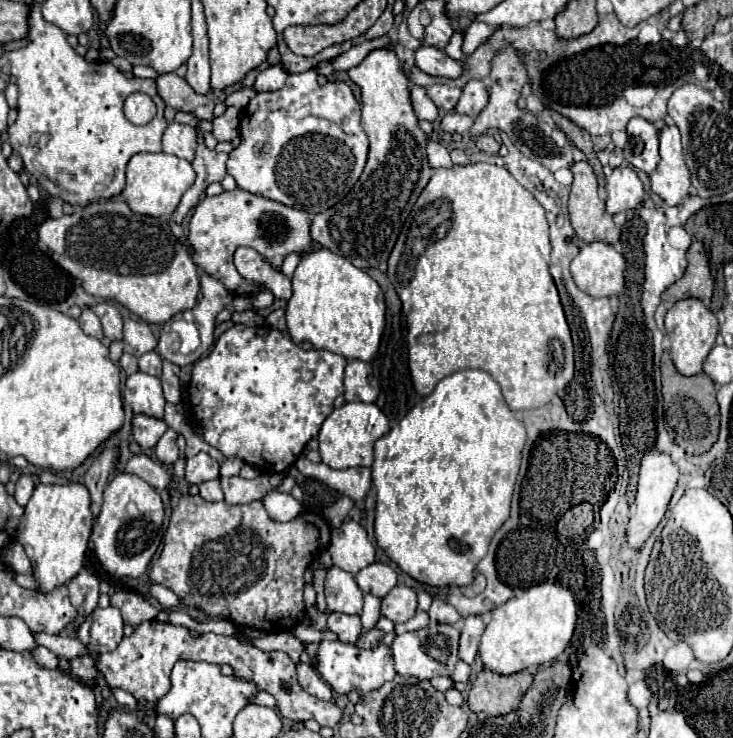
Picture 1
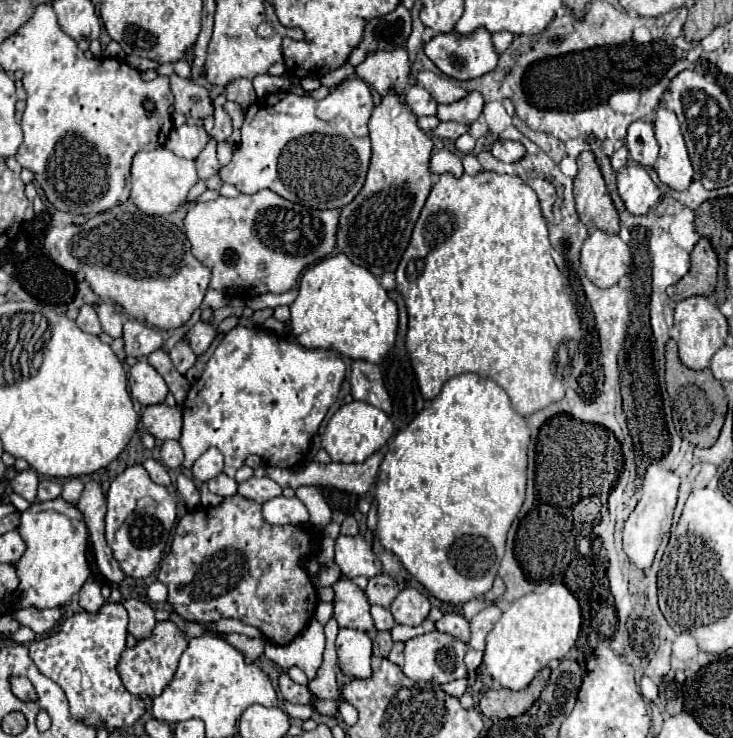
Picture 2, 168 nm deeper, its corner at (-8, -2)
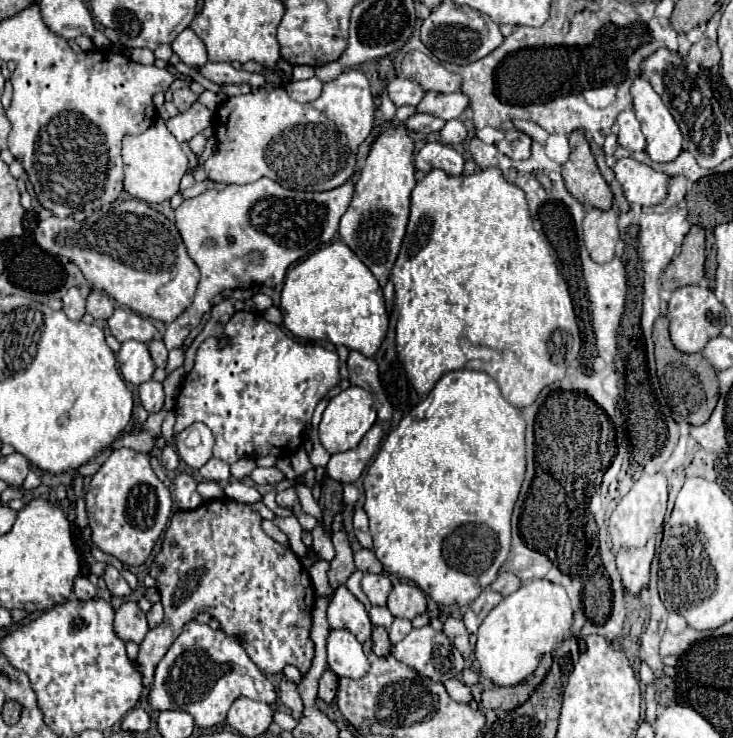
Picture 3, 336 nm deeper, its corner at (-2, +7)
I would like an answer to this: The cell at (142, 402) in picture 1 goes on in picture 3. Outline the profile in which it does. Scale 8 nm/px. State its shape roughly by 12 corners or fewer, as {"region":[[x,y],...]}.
{"region":[[136,340],[118,352],[124,380],[140,386],[156,370],[146,344]]}

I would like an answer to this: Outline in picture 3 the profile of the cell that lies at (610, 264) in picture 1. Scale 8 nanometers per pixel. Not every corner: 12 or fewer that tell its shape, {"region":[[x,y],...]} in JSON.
{"region":[[590,208],[584,244],[596,264],[614,258],[618,244],[614,210]]}

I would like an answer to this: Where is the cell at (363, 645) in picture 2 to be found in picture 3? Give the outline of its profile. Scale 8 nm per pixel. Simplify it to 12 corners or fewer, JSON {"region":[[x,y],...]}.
{"region":[[350,630],[328,636],[328,666],[340,678],[366,676],[370,664]]}

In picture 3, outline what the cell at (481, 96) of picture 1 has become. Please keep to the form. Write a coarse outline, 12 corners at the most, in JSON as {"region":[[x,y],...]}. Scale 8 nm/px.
{"region":[[426,92],[418,112],[460,118],[470,104],[464,92]]}

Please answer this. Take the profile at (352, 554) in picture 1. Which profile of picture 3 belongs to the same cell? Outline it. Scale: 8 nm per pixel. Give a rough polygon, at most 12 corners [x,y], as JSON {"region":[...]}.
{"region":[[360,548],[354,564],[362,572],[382,572],[374,552]]}

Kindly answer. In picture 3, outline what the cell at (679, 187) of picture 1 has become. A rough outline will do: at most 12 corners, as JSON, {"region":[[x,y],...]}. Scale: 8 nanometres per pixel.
{"region":[[644,76],[632,84],[634,112],[658,164],[676,160],[682,134]]}

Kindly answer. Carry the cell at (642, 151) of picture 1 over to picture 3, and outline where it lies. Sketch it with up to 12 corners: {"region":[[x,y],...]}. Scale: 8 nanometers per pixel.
{"region":[[624,110],[618,144],[630,152],[644,152],[646,138],[634,110]]}

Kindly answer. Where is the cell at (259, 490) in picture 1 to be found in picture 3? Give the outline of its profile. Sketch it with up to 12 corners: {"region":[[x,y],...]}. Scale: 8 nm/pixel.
{"region":[[254,468],[250,480],[258,486],[278,484],[284,474],[276,468]]}

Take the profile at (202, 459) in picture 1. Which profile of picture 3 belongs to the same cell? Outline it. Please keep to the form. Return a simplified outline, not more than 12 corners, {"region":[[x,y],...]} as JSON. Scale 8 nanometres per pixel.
{"region":[[192,424],[174,438],[190,468],[202,468],[214,452],[214,436]]}

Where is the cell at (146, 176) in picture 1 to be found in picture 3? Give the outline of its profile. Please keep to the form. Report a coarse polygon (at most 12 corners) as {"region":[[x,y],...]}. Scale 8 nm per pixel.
{"region":[[162,120],[122,142],[124,190],[148,204],[180,190],[188,156]]}

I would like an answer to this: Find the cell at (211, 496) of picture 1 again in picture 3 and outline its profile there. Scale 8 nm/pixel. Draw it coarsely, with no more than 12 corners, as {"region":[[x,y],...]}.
{"region":[[210,458],[200,476],[218,484],[230,480],[230,466],[218,458]]}

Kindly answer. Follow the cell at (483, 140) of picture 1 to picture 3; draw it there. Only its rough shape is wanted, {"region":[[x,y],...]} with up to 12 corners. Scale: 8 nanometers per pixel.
{"region":[[504,130],[496,148],[512,160],[530,156],[532,138]]}

